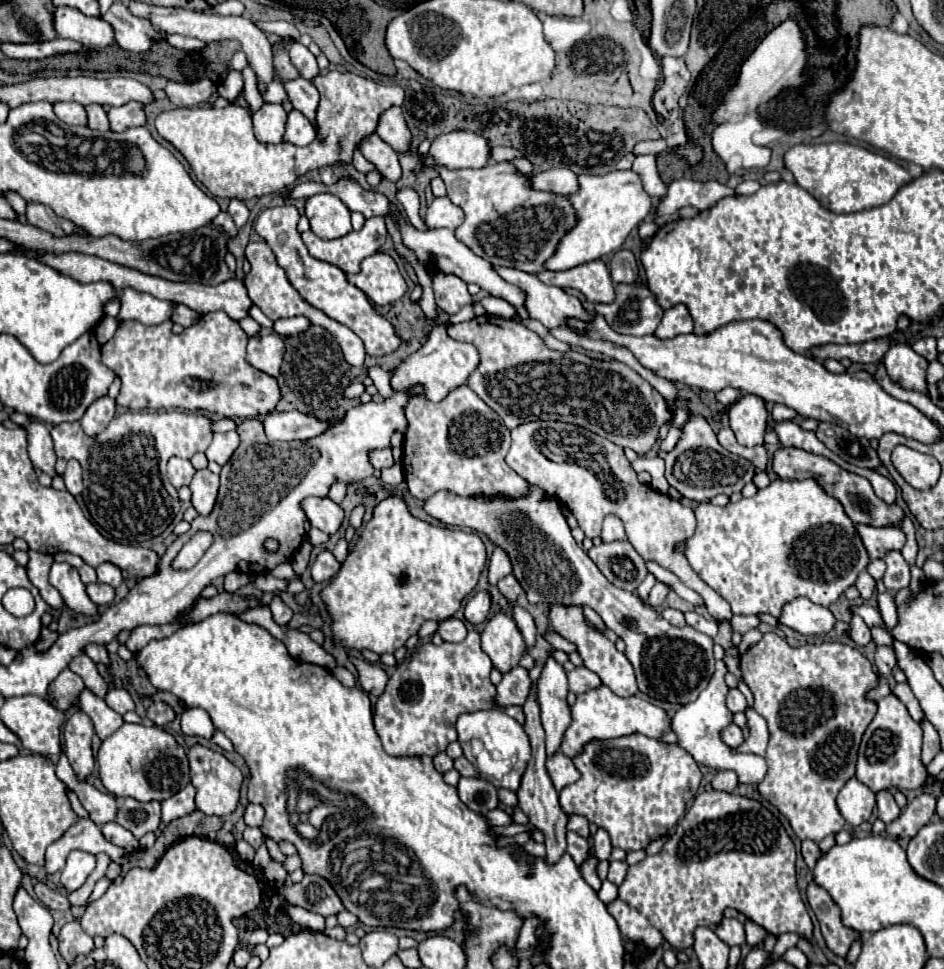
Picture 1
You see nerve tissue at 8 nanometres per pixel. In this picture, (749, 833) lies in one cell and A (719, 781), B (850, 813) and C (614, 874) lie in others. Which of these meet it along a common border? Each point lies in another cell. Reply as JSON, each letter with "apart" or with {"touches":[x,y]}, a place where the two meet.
{"A":{"touches":[724,790]},"B":"apart","C":{"touches":[625,876]}}

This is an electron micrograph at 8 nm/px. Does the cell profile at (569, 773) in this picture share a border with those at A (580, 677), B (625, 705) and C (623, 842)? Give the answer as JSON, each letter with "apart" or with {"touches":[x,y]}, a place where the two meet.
{"A":"apart","B":{"touches":[565,754]},"C":{"touches":[577,779]}}

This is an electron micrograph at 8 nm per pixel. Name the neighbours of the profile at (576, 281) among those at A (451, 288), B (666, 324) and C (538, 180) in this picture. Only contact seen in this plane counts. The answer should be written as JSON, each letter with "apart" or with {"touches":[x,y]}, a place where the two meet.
{"A":"apart","B":"apart","C":"apart"}

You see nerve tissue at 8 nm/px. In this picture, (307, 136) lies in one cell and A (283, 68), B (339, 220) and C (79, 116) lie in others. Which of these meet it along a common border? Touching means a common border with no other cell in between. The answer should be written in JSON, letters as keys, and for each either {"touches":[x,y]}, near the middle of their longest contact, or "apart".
{"A":"apart","B":"apart","C":"apart"}

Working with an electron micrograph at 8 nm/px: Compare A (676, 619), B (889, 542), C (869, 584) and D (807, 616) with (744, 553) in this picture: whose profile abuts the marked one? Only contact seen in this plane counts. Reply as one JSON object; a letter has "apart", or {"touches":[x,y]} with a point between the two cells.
{"A":"apart","B":{"touches":[862,542]},"C":{"touches":[857,576]},"D":{"touches":[805,598]}}

